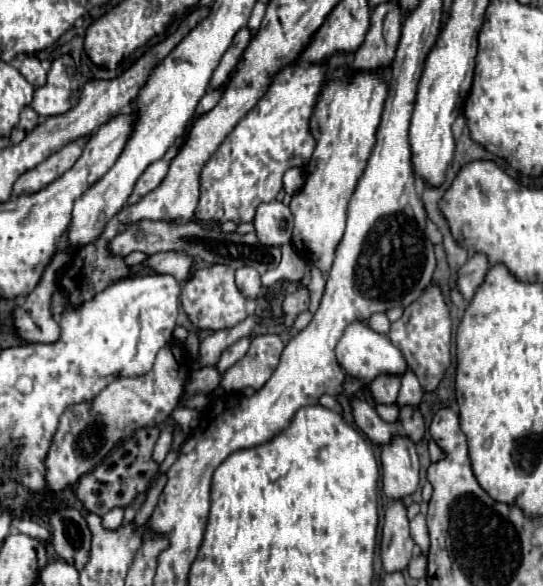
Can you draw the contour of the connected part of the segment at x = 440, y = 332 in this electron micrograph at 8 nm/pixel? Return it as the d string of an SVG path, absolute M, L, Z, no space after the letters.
M429 285L429 289L425 289L425 293L405 309L403 317L395 323L391 323L389 331L389 339L393 341L395 347L401 349L401 353L405 355L407 363L411 365L411 369L415 371L423 391L433 391L445 369L451 363L451 319L449 319L449 307L445 303L445 297L441 293L441 289L437 289L435 285Z

